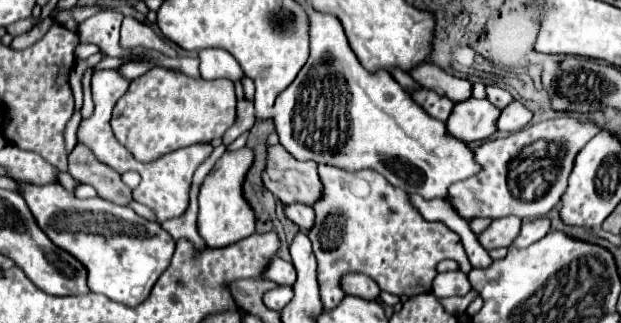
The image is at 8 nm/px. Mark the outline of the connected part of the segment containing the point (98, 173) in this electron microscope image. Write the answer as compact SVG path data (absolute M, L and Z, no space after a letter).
M76 144L76 148L68 156L68 172L76 180L94 186L100 198L116 204L126 204L130 200L130 188L120 180L120 174L96 162L94 154L82 144Z

